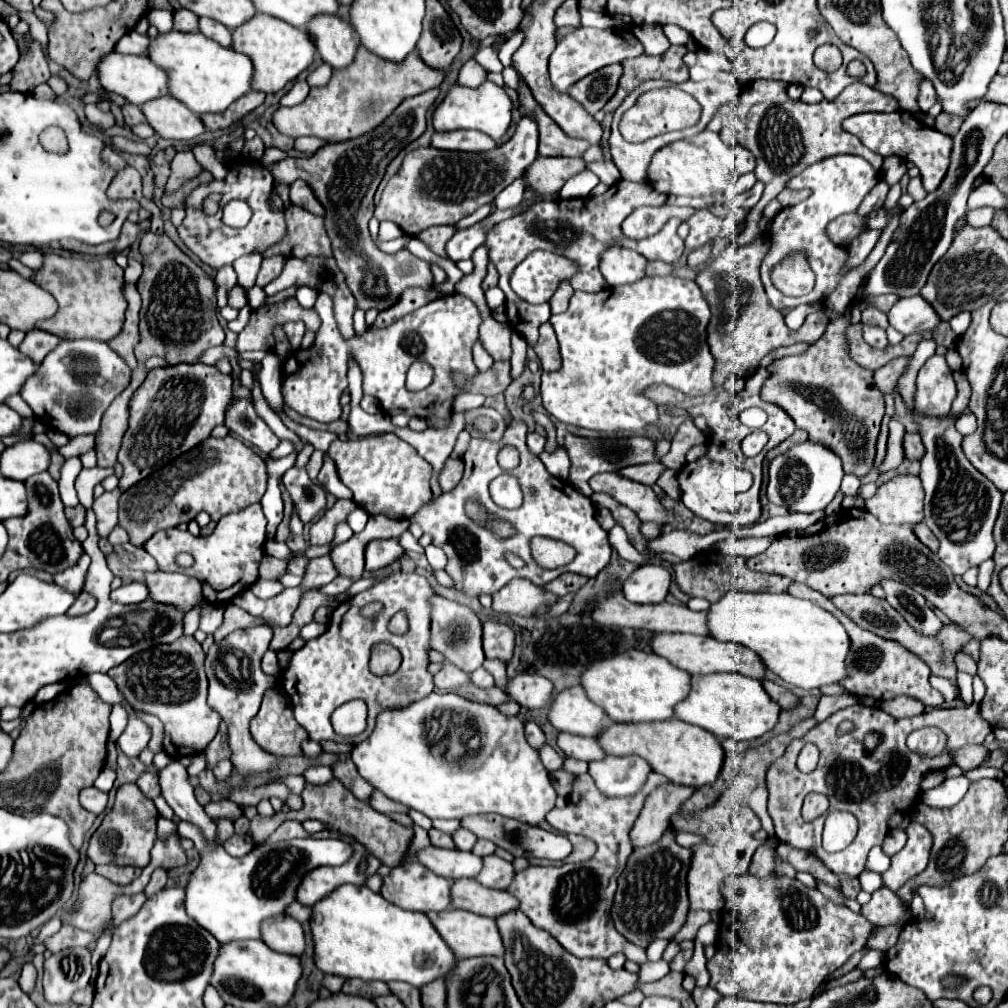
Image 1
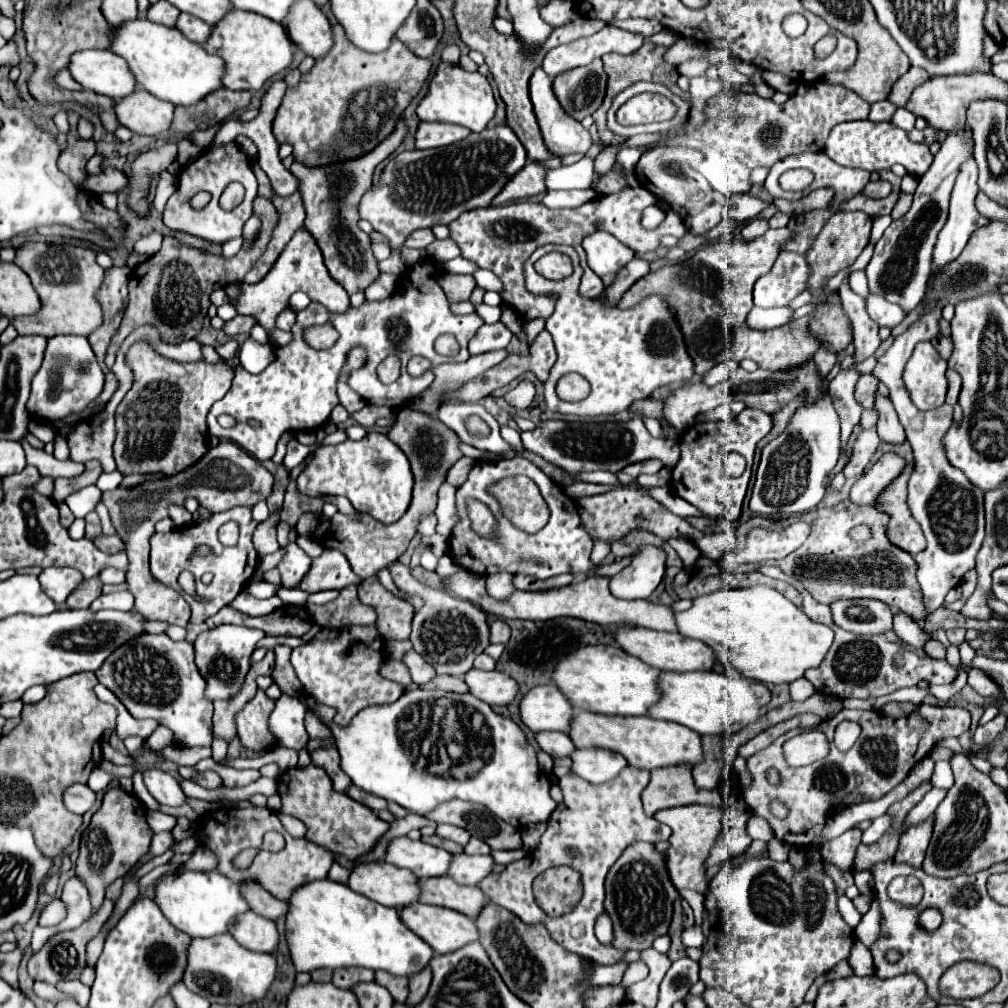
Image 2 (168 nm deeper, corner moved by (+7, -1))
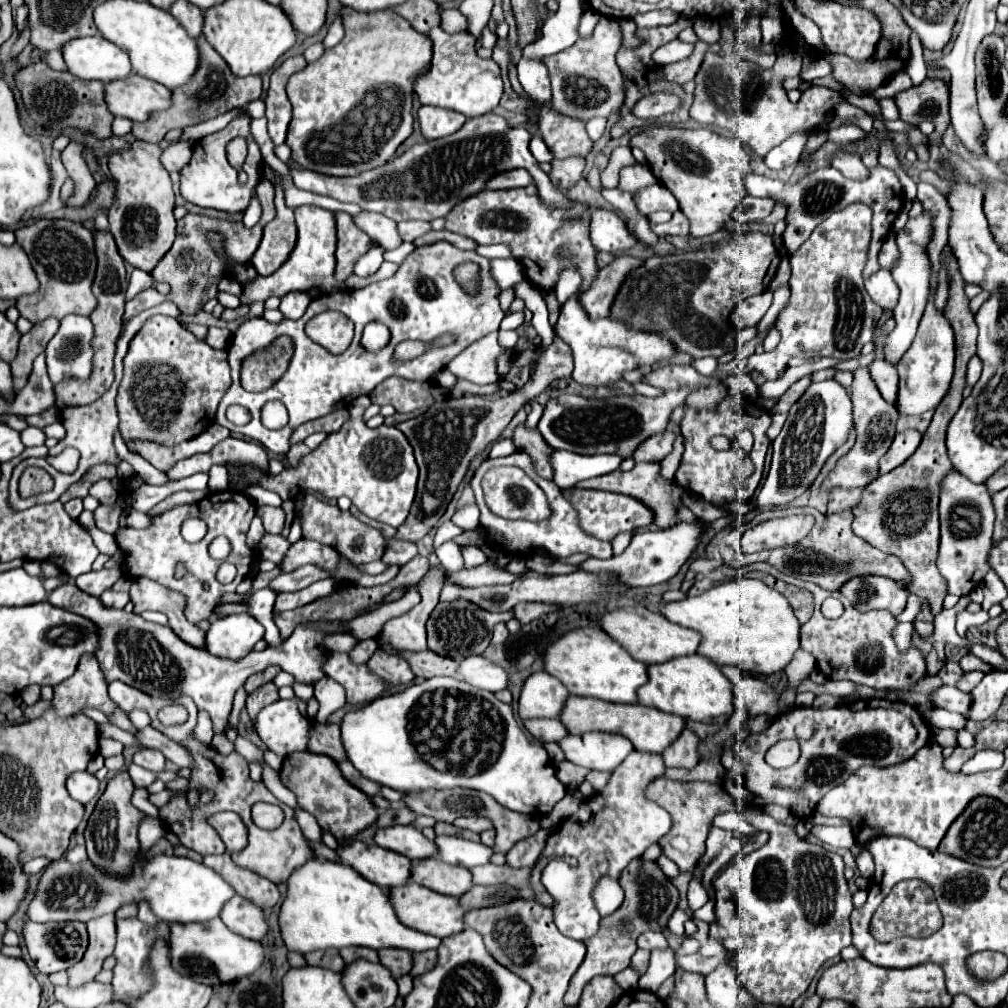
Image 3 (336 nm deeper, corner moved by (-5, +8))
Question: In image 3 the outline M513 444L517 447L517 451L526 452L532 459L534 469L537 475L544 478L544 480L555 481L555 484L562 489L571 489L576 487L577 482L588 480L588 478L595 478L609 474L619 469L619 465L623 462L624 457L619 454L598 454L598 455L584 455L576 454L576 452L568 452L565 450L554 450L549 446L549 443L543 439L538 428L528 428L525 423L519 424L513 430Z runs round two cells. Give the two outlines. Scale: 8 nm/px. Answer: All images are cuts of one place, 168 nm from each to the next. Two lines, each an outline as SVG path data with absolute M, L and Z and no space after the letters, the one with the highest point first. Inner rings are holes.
M525 423L519 424L510 439L513 440L517 451L524 451L530 456L537 475L544 480L554 481L554 470L550 465L550 453L554 449L543 439L538 428L528 428Z
M554 450L550 453L555 484L562 489L571 489L576 487L577 482L618 470L623 459L624 457L613 453L584 455L565 450Z

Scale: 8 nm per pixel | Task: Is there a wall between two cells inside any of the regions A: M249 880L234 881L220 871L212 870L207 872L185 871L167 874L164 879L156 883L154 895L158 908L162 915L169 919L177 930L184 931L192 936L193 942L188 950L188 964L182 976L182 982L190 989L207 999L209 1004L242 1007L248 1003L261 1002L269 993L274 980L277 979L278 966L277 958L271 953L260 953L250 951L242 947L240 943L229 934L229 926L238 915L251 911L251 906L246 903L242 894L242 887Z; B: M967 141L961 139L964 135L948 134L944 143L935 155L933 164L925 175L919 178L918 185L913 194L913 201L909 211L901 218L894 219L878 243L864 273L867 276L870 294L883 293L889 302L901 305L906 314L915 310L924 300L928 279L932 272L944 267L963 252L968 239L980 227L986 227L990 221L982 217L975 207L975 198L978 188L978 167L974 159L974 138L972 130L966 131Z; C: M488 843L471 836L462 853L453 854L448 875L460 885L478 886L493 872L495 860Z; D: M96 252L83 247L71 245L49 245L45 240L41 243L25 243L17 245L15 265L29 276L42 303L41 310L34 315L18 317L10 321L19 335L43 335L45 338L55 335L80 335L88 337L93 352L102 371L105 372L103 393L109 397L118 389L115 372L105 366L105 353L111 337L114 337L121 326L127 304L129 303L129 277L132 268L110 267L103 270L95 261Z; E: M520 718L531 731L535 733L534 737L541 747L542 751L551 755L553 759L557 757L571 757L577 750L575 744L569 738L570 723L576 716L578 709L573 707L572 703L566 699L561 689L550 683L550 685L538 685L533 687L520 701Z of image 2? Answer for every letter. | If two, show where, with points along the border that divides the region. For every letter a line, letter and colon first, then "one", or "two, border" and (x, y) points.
A: two, border (228, 934), (210, 936), (193, 938)
B: two, border (972, 157), (960, 165), (952, 187), (948, 215), (932, 250), (932, 271)
C: two, border (462, 853), (476, 854), (490, 854)
D: two, border (105, 270), (102, 282), (95, 295), (102, 310), (103, 320), (87, 336)
E: two, border (567, 733), (541, 730), (535, 734)

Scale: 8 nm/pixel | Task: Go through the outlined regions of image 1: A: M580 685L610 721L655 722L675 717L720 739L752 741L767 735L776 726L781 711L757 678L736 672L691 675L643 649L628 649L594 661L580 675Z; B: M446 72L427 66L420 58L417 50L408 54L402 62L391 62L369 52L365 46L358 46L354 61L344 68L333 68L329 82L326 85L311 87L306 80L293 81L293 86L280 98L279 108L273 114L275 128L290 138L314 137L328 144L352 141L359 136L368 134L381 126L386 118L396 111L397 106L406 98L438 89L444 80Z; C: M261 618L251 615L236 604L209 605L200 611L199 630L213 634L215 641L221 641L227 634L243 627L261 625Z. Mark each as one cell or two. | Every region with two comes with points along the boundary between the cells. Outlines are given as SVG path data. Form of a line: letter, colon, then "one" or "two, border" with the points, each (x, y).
A: two, border (691, 675), (689, 691), (673, 708), (673, 716)
B: two, border (311, 87), (301, 102), (291, 106), (280, 107)
C: two, border (225, 605), (221, 621), (213, 633)

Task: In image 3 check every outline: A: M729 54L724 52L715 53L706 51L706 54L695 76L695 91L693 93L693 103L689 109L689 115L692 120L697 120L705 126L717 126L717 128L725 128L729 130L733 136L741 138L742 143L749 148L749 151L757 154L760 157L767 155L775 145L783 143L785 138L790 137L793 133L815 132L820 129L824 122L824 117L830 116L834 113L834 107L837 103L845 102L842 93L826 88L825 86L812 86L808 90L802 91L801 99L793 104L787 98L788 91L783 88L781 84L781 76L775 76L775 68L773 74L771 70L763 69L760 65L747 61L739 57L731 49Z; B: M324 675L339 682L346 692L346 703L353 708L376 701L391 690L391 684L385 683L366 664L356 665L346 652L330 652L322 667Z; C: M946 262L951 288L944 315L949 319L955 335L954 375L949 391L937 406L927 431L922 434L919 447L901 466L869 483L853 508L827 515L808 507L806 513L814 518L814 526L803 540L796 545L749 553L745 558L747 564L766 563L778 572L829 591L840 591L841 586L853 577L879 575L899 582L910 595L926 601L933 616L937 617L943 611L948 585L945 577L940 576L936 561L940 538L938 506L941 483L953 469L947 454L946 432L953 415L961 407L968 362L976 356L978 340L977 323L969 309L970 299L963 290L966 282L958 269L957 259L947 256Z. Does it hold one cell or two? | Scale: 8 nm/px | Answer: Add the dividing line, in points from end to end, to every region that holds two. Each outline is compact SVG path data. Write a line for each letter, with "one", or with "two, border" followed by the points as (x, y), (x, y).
A: one
B: one
C: two, border (851, 508), (852, 531), (870, 545), (900, 560), (909, 575), (906, 586)

